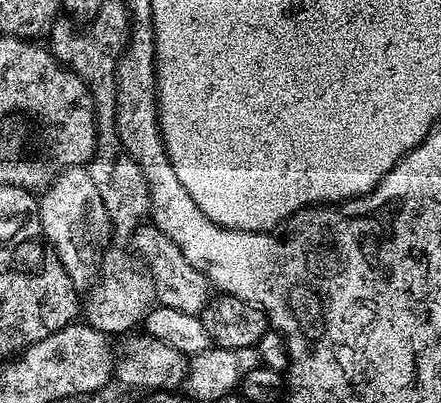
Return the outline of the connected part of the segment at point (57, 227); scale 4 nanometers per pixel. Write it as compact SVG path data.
M86 168L78 172L64 172L38 195L37 201L39 223L43 225L42 237L47 238L48 244L55 249L52 250L54 257L59 259L65 272L69 272L69 280L73 280L76 288L90 287L100 273L101 259L108 245L107 237L113 234L97 184L93 184Z

